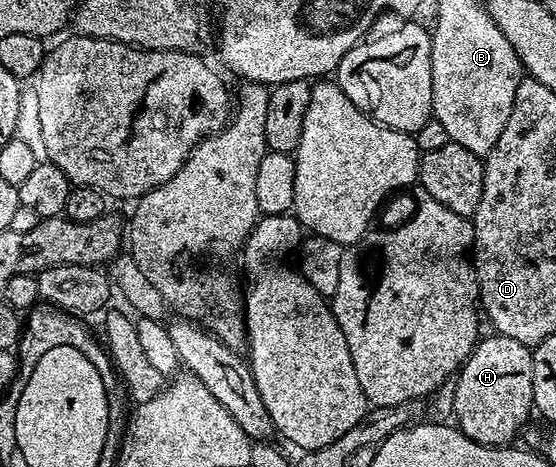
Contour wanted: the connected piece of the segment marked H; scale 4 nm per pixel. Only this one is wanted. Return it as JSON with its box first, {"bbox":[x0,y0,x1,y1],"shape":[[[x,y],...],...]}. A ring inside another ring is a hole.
{"bbox":[455,333,533,447],"shape":[[[498,333],[480,338],[474,351],[464,361],[457,372],[455,383],[455,419],[460,431],[473,441],[486,447],[506,447],[520,438],[521,432],[528,426],[527,418],[533,415],[533,361],[532,348],[521,341],[513,341],[513,337],[505,337]]]}

